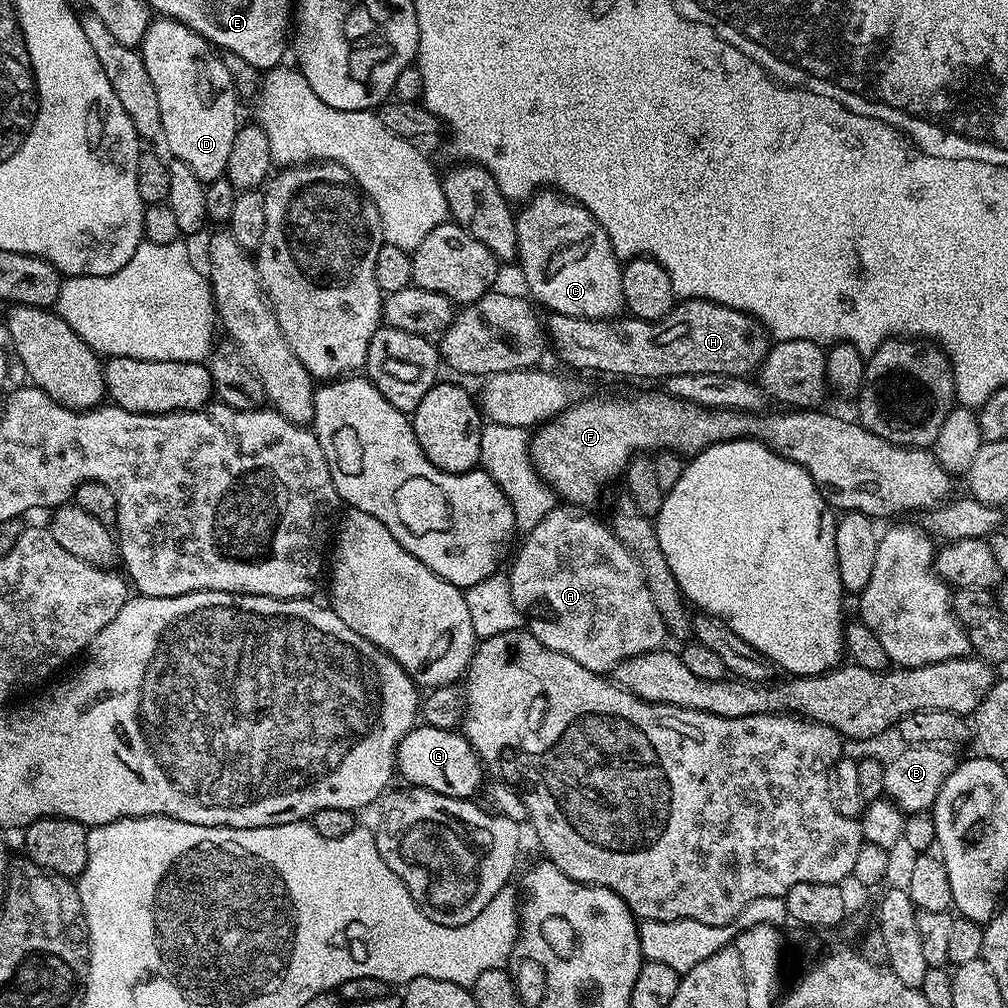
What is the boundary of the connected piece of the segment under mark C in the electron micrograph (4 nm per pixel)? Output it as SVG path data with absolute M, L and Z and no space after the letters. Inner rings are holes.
M540 190L523 201L524 208L515 213L516 255L524 284L529 288L531 299L537 305L545 304L548 312L577 316L587 320L611 320L625 311L622 294L622 261L614 246L602 230L602 226L575 200L555 190Z

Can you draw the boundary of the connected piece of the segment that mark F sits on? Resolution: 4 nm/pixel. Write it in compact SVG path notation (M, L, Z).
M667 391L660 392L644 392L641 396L632 396L629 400L591 400L585 398L579 404L572 405L566 411L560 413L559 416L544 422L539 425L531 433L530 443L528 445L528 453L532 456L532 465L536 468L536 472L548 483L549 488L556 493L557 497L565 505L568 506L592 506L596 499L600 496L600 487L603 484L608 484L612 479L623 477L624 469L628 467L628 461L637 454L652 454L657 450L675 450L685 457L691 458L697 452L704 451L705 448L720 444L723 440L758 440L765 444L767 448L772 448L780 456L785 456L790 462L794 462L798 466L802 466L812 476L814 481L820 488L820 493L823 494L828 507L833 510L839 510L841 513L846 512L861 512L873 518L879 516L894 516L898 512L912 512L918 508L919 510L927 510L936 507L937 504L943 504L953 495L952 480L953 477L944 469L938 461L936 461L935 451L927 448L903 448L897 444L886 442L882 438L878 438L874 434L870 434L858 422L852 424L848 420L843 420L840 416L831 416L825 410L778 410L782 412L772 412L773 410L765 411L763 414L757 415L755 412L739 412L738 410L722 410L721 408L703 408L697 404L691 404L685 400L677 400L675 396L669 396Z

